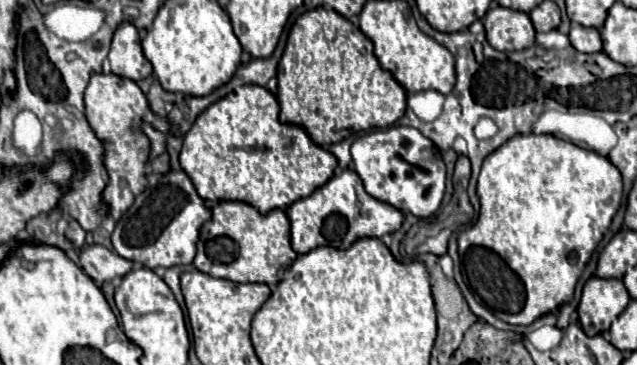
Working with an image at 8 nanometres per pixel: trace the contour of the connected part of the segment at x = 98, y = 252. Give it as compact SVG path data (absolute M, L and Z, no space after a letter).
M98 244L84 246L78 256L80 256L80 266L86 270L86 274L100 284L126 276L134 266L130 260L124 260L122 256Z

